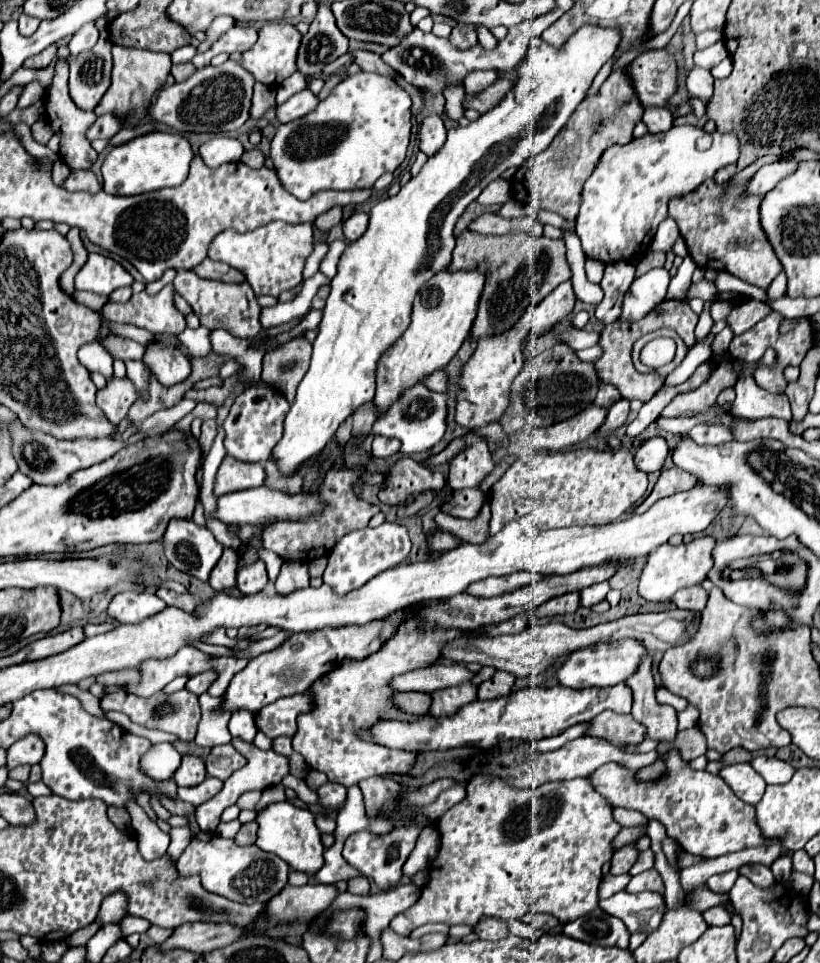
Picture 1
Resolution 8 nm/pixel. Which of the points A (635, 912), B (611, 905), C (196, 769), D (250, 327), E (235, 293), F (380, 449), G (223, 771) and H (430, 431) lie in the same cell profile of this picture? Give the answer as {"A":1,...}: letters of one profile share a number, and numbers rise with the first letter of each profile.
{"A":1,"B":1,"C":2,"D":3,"E":3,"F":4,"G":5,"H":6}

